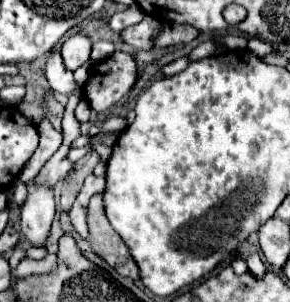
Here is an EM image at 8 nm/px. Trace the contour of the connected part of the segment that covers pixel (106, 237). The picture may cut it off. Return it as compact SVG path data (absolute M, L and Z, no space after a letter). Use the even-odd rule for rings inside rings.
M95 194L91 198L87 224L89 224L89 234L91 234L93 250L99 256L103 256L119 274L137 280L139 278L137 262L133 262L133 256L129 254L129 248L125 246L125 242L121 242L121 236L115 234L113 226L105 218L103 194Z

